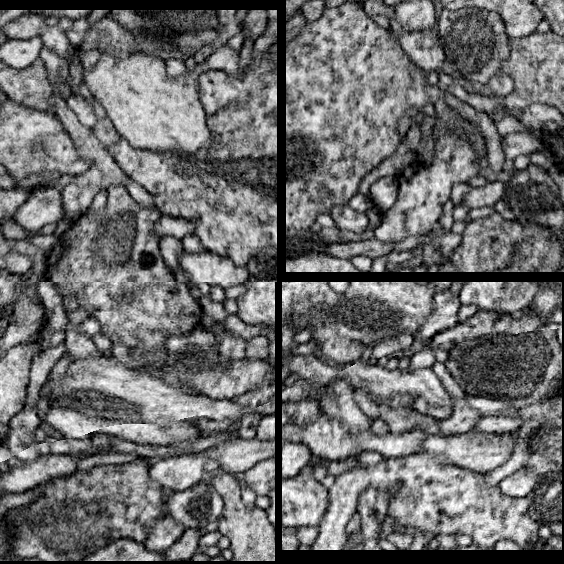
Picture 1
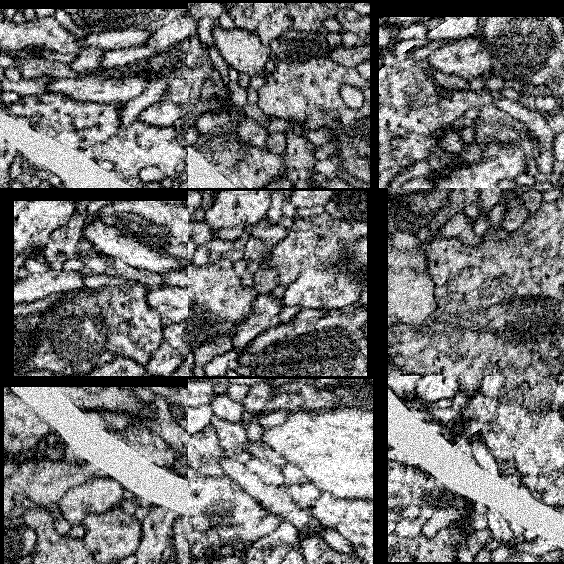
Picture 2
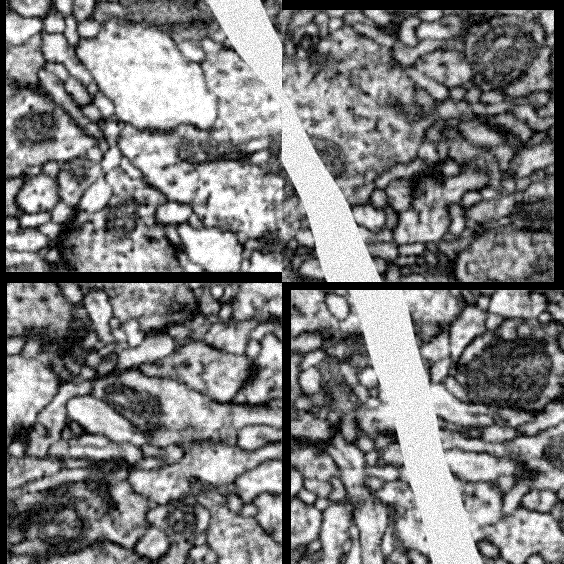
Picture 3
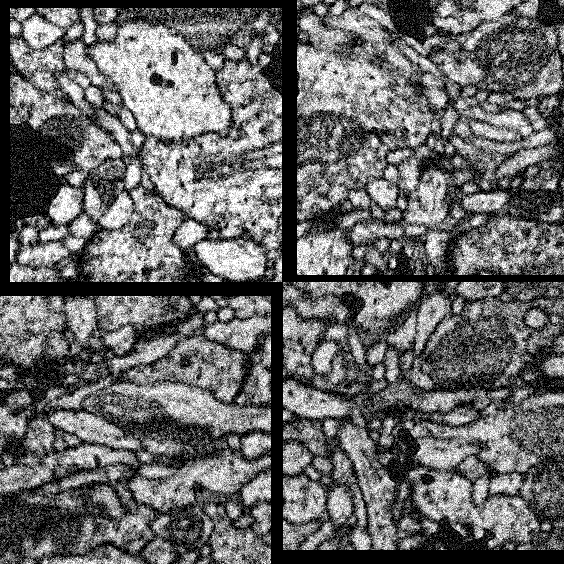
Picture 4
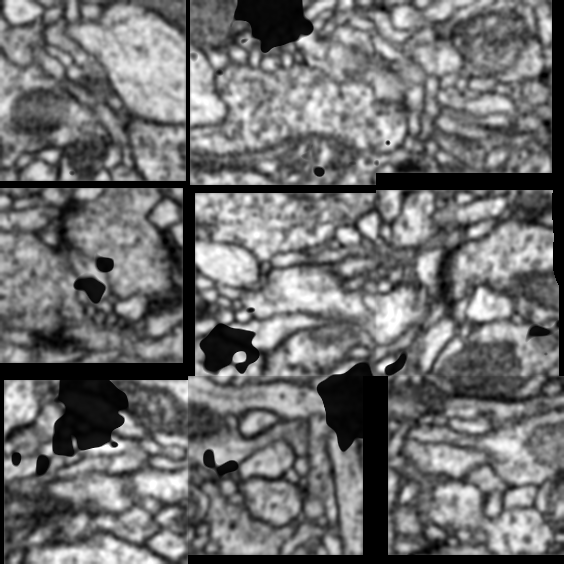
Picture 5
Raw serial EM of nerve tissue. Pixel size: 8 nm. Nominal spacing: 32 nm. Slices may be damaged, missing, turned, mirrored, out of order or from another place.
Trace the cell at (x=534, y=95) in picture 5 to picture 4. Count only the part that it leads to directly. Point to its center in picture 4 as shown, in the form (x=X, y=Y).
(x=549, y=105)

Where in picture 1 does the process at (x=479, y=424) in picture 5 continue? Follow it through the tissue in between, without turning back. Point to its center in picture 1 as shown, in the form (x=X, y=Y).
(x=489, y=424)

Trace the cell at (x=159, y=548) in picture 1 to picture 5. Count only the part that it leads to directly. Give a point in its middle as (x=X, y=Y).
(x=167, y=545)

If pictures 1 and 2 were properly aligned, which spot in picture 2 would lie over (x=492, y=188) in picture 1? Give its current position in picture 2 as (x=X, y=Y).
(x=541, y=187)

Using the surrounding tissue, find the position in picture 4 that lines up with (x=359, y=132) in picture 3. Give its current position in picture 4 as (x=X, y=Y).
(x=370, y=111)

